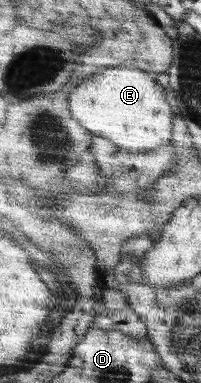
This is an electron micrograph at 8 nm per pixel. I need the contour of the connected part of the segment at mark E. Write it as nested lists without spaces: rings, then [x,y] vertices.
[[[130,65],[100,71],[94,77],[86,79],[86,83],[82,83],[82,87],[78,87],[78,91],[70,97],[72,97],[72,107],[74,107],[72,111],[74,111],[73,114],[77,121],[80,121],[90,131],[114,141],[116,145],[120,145],[130,153],[154,151],[154,149],[166,147],[174,139],[174,117],[176,114],[166,97],[166,88],[157,83],[154,75],[140,67]]]

